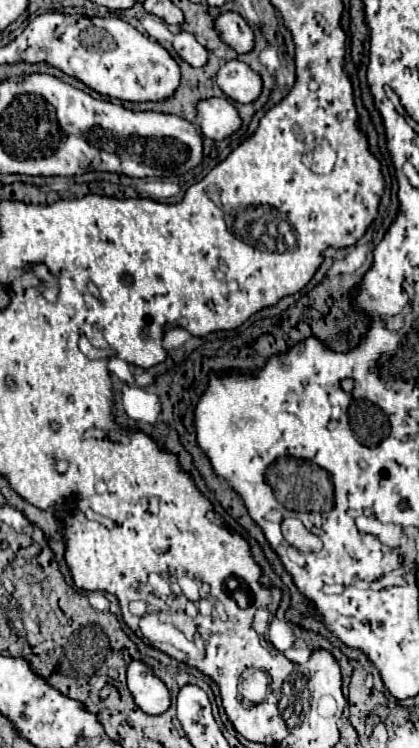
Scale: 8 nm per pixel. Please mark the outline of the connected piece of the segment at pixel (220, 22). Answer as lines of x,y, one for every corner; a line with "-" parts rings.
226,12
216,20
216,30
220,38
232,46
238,54
246,54
254,50
254,32
246,24
246,20
236,12

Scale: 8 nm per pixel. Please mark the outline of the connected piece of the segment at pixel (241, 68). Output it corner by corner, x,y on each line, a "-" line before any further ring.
230,60
218,70
218,86
240,104
252,104
262,94
260,74
240,60

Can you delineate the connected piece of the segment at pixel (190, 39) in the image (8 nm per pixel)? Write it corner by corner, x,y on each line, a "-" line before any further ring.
180,32
174,38
174,48
190,66
200,68
200,66
208,64
208,50
188,32

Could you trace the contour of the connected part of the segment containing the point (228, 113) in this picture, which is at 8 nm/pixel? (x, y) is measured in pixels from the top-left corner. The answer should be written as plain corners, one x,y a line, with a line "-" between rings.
210,98
198,104
198,116
202,116
202,134
210,140
224,140
236,134
242,126
242,118
234,104
226,98

